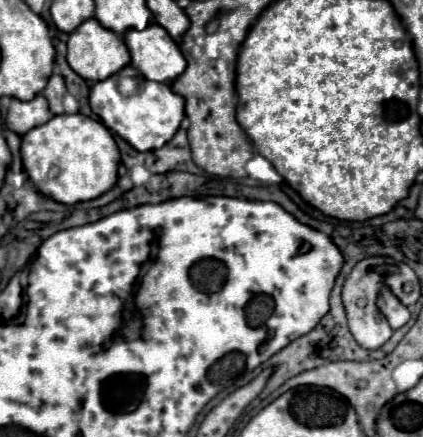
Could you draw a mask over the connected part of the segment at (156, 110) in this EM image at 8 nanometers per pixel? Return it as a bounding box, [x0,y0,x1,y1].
[89,79,185,151]

